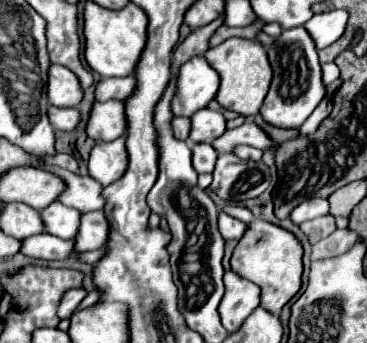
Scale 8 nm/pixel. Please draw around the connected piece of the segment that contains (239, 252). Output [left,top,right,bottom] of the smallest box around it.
[231,219,303,313]

